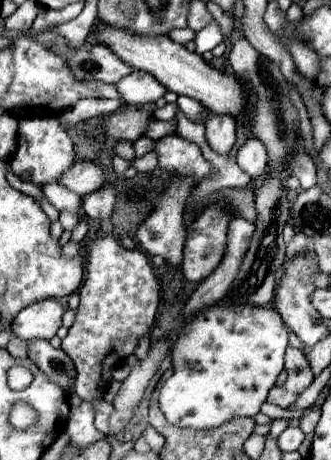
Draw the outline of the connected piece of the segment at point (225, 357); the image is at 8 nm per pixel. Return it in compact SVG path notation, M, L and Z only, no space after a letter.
M214 305L200 311L182 329L172 349L174 375L160 389L160 409L164 417L178 427L212 429L228 423L232 417L254 417L266 401L268 391L274 387L284 369L282 351L288 347L288 329L280 315L270 307L226 307Z

